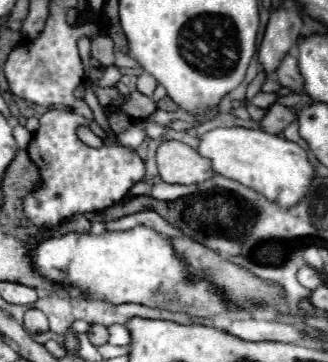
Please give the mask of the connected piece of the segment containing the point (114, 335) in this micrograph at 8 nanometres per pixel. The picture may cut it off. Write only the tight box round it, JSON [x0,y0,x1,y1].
[108,324,130,346]

